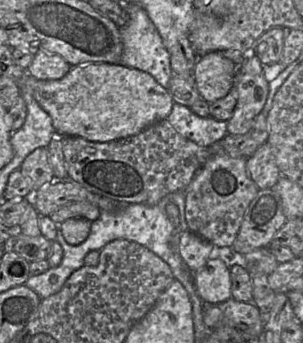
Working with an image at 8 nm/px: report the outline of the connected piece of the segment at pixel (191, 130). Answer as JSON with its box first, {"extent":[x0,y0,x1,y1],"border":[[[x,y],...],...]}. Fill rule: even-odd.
{"extent":[168,103,227,147],"border":[[[174,103],[168,123],[184,138],[198,146],[207,147],[227,135],[227,122],[209,117],[199,117],[190,108]]]}

